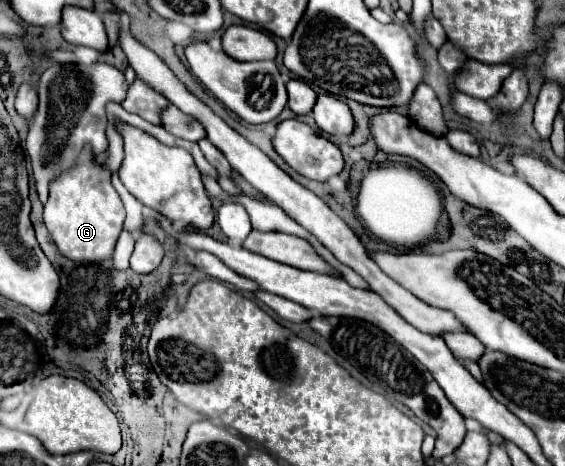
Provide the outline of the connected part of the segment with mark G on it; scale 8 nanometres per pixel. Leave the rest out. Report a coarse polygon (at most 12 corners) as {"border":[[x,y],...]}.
{"border":[[84,150],[52,180],[44,224],[74,262],[110,258],[124,206]]}

